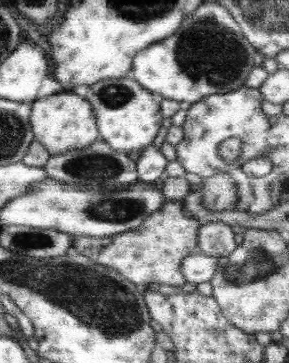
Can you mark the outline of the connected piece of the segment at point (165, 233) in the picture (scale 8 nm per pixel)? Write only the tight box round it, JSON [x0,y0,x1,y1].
[71,201,199,287]

